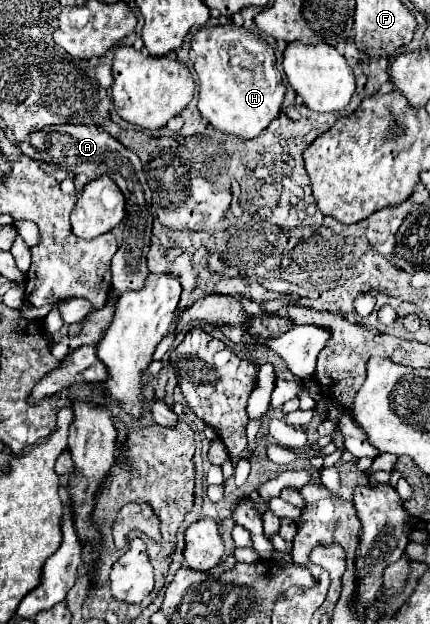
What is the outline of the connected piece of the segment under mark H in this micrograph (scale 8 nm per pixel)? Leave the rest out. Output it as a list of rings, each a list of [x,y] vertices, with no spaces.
[[[234,24],[200,28],[192,36],[192,56],[194,56],[194,70],[200,80],[198,110],[216,130],[238,136],[242,140],[252,140],[264,128],[268,128],[268,124],[280,114],[286,88],[282,84],[282,74],[276,68],[274,48],[260,34],[254,34],[246,28],[238,28]]]

